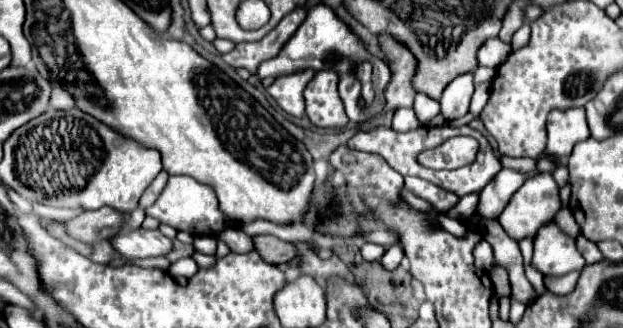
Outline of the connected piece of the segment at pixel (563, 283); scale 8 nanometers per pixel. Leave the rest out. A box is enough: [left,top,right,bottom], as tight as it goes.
[545,272,579,296]

